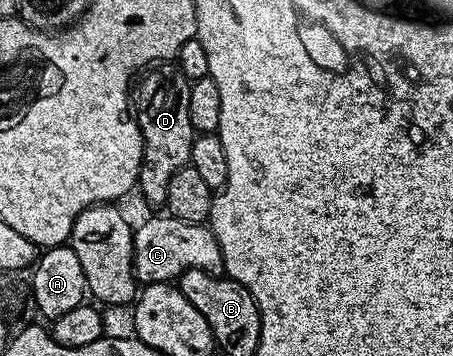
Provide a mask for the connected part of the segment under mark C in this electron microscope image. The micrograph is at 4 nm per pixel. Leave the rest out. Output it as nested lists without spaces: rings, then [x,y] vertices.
[[[161,214],[135,225],[132,234],[132,269],[141,285],[167,284],[191,268],[216,274],[223,266],[222,250],[211,228],[204,224],[182,222]]]

